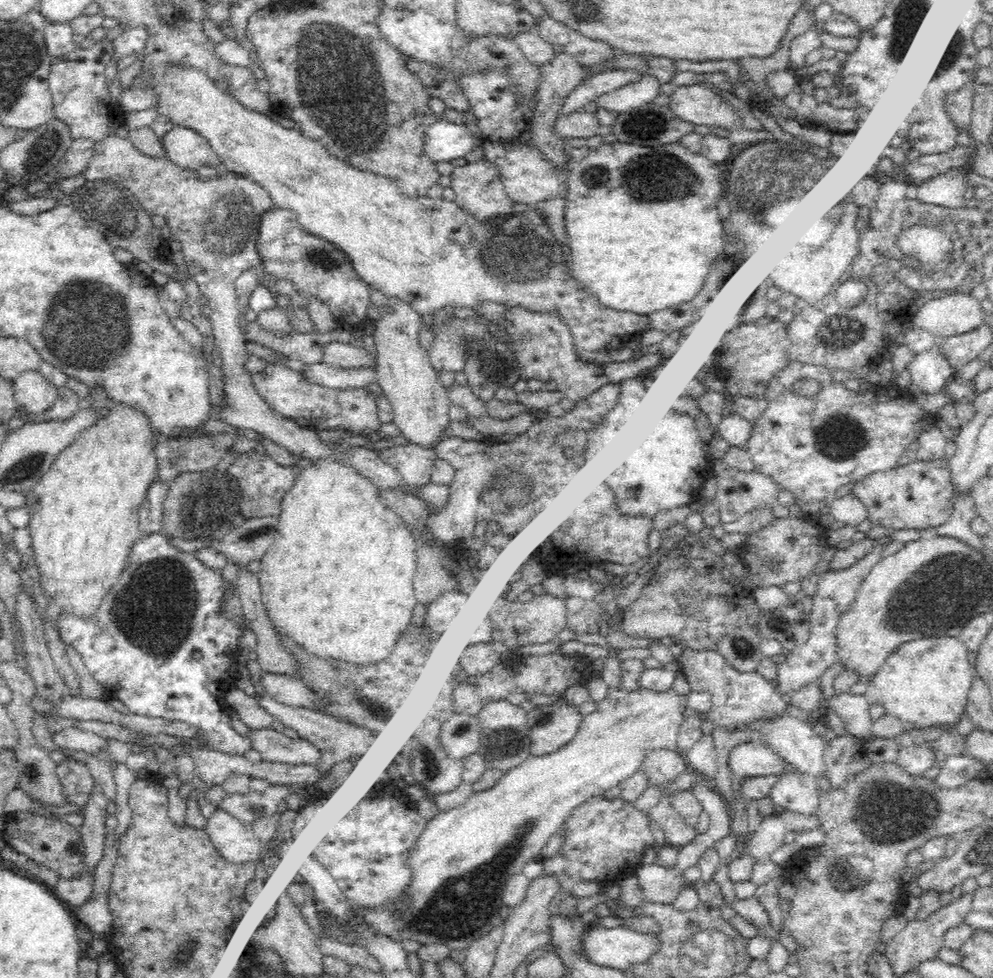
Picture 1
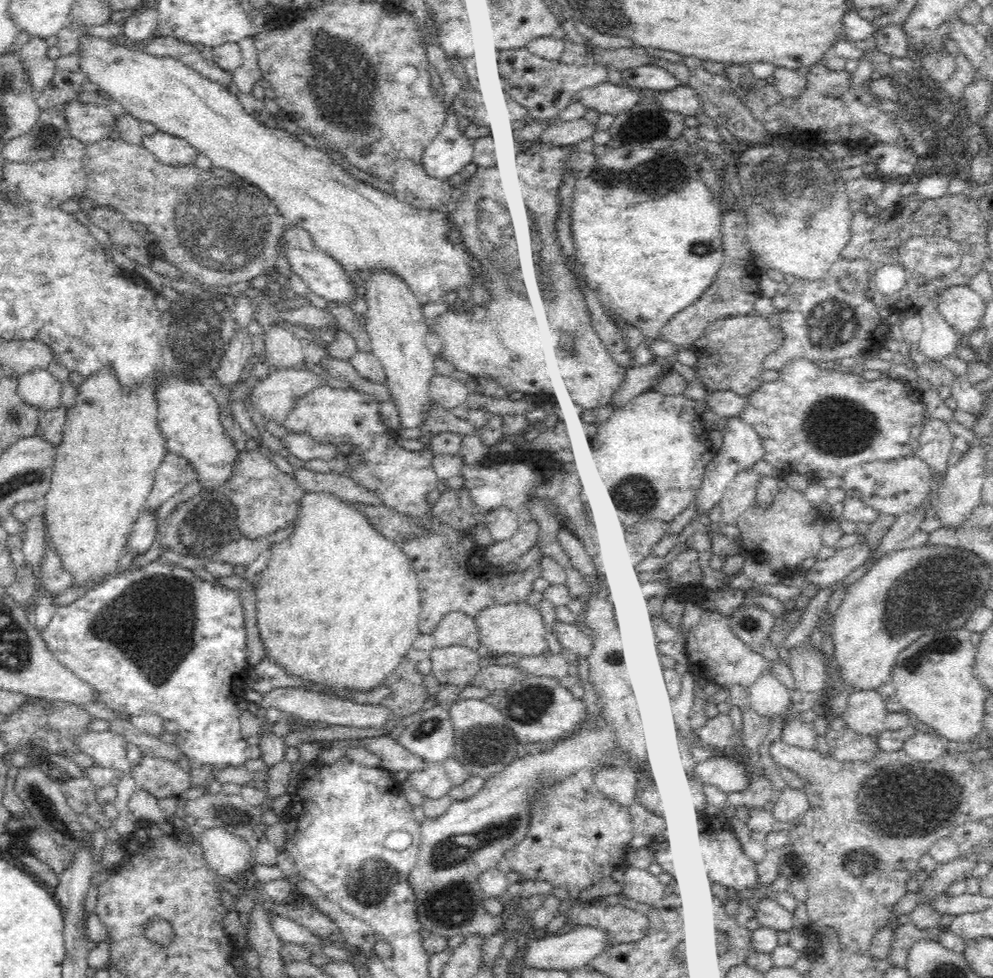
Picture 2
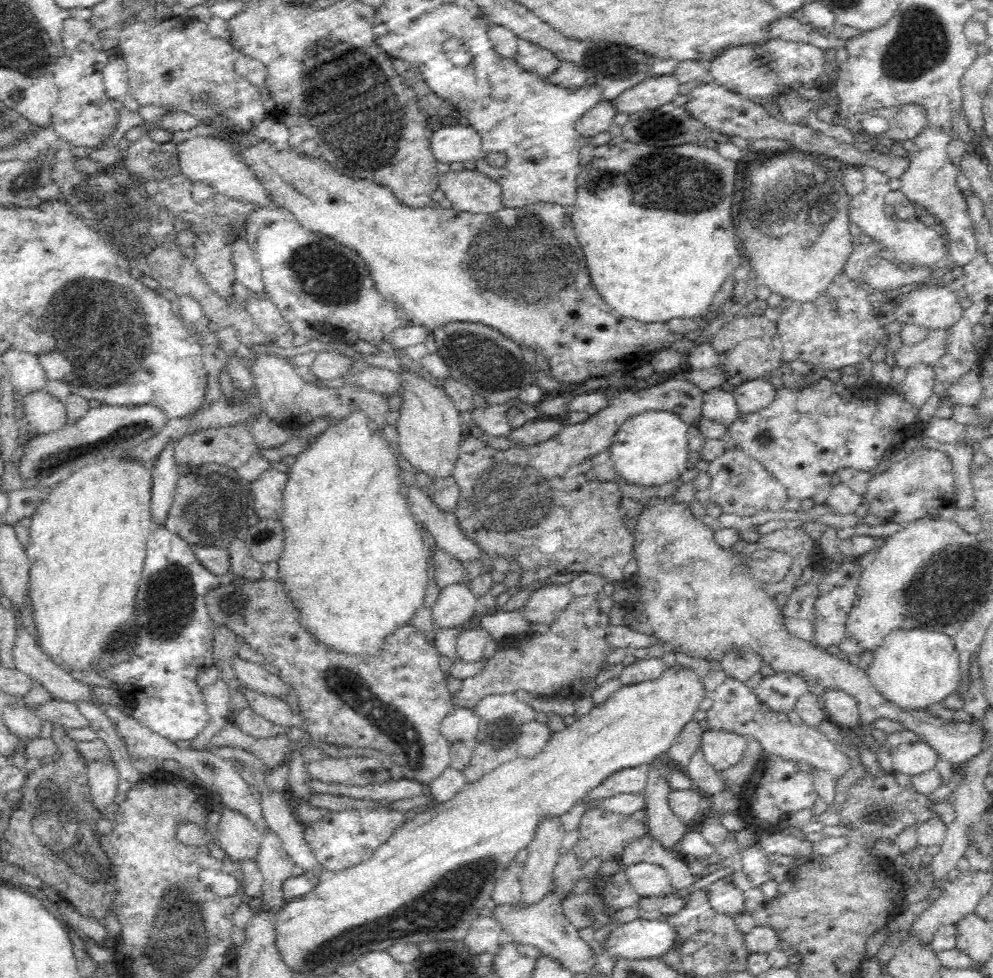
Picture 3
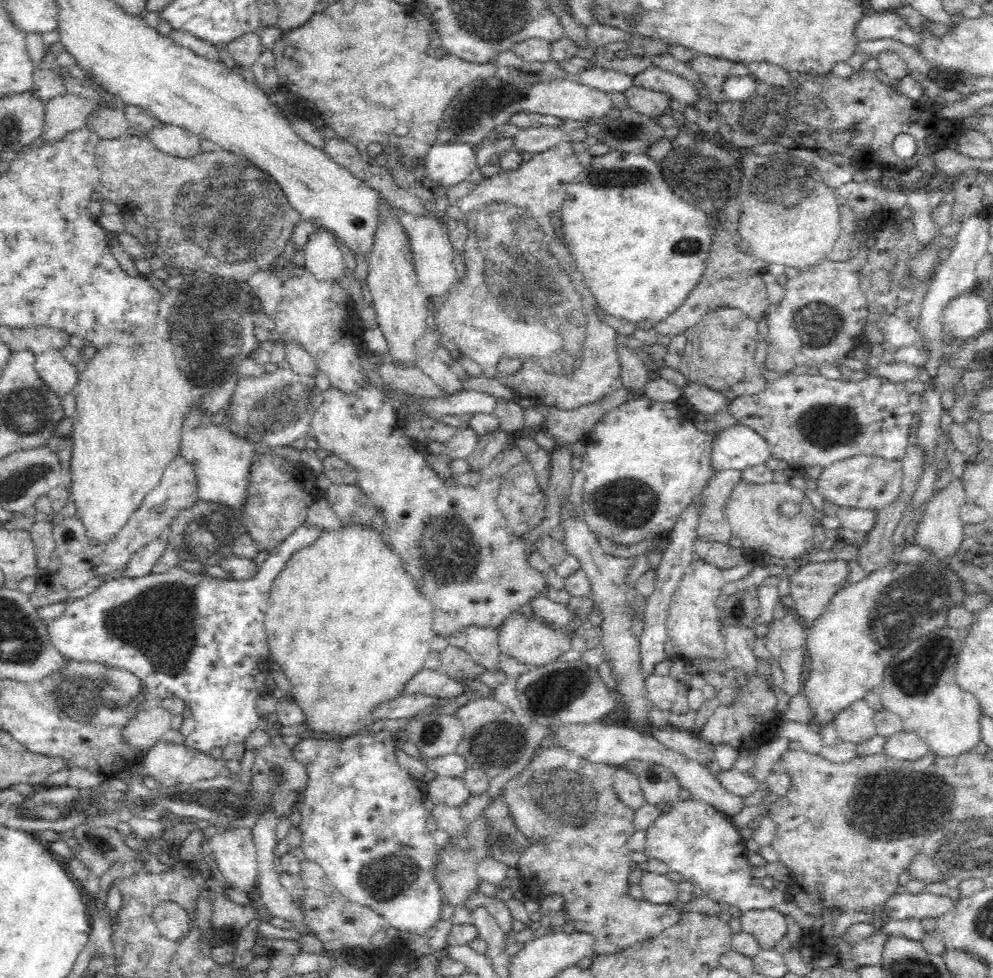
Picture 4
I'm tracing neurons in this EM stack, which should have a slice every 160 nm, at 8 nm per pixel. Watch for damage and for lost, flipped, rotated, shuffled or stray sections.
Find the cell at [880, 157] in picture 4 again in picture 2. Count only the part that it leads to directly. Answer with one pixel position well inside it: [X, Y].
[830, 110]

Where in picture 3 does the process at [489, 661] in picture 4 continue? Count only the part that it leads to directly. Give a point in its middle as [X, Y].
[456, 605]

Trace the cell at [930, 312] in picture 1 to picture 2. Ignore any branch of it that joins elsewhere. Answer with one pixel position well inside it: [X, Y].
[964, 309]

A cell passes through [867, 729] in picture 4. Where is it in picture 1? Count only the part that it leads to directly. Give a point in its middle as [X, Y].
[854, 709]

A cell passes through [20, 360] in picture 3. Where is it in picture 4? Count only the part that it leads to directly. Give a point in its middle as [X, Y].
[40, 338]

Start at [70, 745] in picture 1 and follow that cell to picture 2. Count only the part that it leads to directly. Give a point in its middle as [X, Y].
[108, 749]

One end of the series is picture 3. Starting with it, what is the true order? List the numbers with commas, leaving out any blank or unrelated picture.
3, 1, 2, 4

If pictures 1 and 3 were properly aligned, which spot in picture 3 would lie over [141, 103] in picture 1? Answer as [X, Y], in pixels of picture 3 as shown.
[146, 107]

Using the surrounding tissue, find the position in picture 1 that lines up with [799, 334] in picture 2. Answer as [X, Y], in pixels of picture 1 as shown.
[802, 344]

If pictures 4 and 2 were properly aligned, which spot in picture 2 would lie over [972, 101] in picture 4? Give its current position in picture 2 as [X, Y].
[980, 99]

